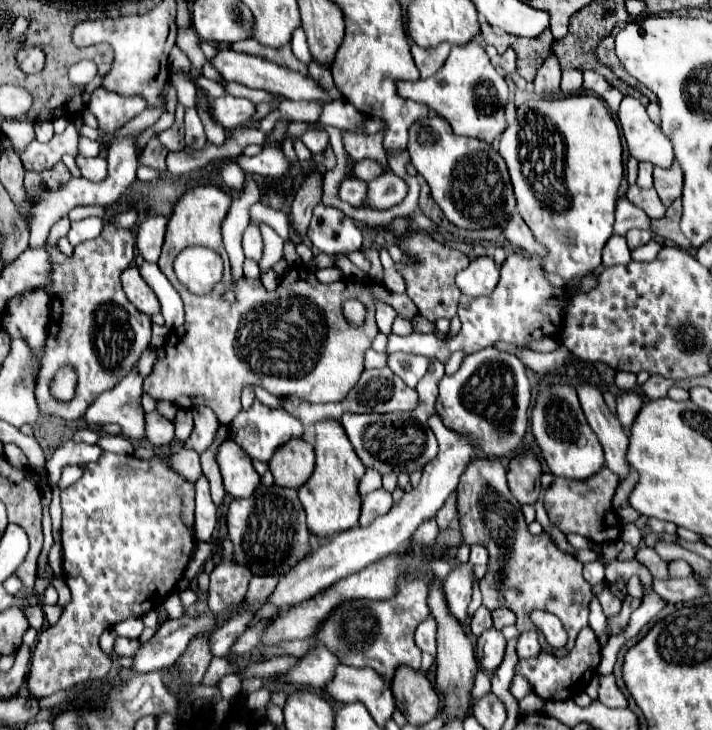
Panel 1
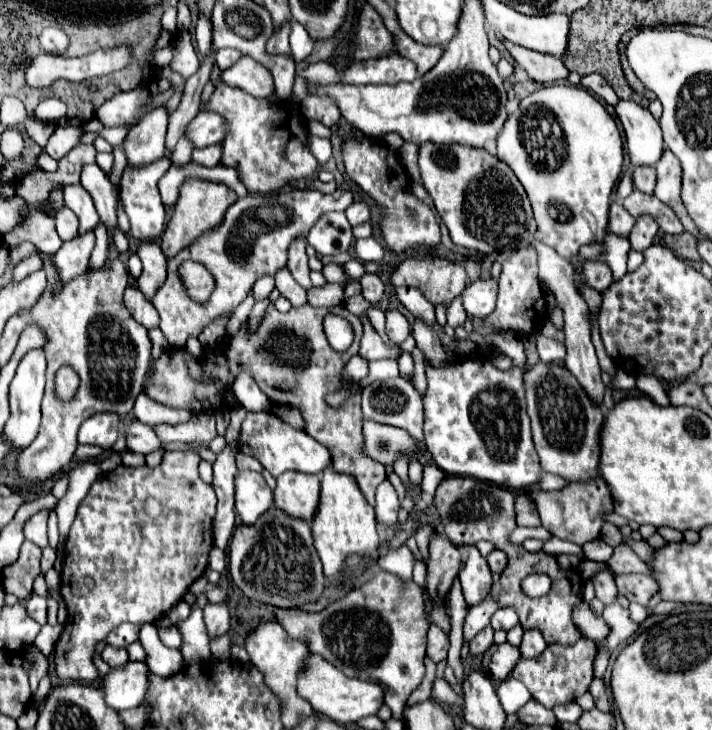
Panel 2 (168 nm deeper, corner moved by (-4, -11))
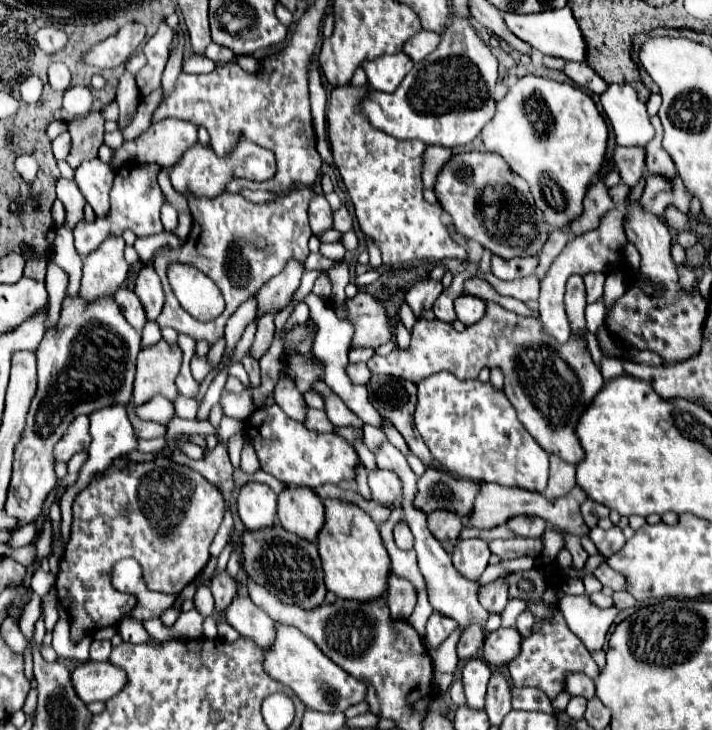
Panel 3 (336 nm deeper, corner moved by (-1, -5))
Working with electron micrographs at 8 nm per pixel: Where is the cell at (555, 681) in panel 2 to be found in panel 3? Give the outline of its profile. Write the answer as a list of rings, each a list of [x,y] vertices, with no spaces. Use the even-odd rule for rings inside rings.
[[[561,614],[553,622],[537,622],[535,632],[523,640],[521,652],[515,660],[509,662],[509,674],[515,686],[533,686],[543,690],[551,700],[565,690],[565,674],[583,672],[589,678],[599,676],[599,668],[593,662],[585,644],[567,628]]]

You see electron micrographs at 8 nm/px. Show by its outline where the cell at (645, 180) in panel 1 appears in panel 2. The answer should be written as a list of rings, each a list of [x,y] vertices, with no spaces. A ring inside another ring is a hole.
[[[636,166],[634,174],[632,174],[634,186],[644,192],[644,194],[652,194],[654,192],[654,184],[656,184],[656,170],[652,166]]]

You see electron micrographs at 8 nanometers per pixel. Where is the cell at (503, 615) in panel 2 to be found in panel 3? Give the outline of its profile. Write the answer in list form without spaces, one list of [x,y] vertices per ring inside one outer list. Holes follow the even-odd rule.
[[[505,576],[497,578],[495,582],[489,582],[489,584],[481,586],[481,588],[479,588],[479,602],[481,602],[481,606],[483,606],[489,614],[501,614],[503,608],[507,606],[507,602],[509,602]]]

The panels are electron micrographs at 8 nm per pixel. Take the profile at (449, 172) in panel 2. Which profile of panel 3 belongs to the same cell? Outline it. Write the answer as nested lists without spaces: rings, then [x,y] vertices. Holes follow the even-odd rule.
[[[453,154],[451,160],[439,170],[433,190],[461,236],[479,242],[501,258],[533,256],[541,252],[547,240],[543,212],[537,210],[529,184],[521,176],[513,174],[499,154]]]

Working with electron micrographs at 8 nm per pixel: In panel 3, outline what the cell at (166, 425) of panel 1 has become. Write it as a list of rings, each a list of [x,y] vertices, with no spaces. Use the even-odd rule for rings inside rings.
[[[121,404],[107,406],[107,408],[101,408],[101,410],[93,412],[89,418],[91,418],[91,438],[93,438],[93,442],[89,446],[89,460],[83,464],[77,482],[73,486],[69,486],[61,494],[61,516],[63,516],[61,532],[63,532],[63,544],[69,540],[69,522],[71,522],[71,504],[73,504],[73,498],[83,488],[87,488],[87,484],[93,480],[93,476],[101,474],[113,462],[113,458],[117,458],[121,454],[127,454],[127,452],[133,452],[137,448],[137,434],[133,434],[133,424],[129,422],[125,406],[121,406]]]

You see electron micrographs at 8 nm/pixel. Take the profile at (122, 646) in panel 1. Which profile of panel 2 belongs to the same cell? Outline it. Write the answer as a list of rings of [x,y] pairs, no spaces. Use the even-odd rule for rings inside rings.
[[[106,646],[102,650],[102,660],[110,666],[110,668],[118,668],[120,664],[126,664],[128,662],[128,654],[124,648],[116,648],[116,646]]]

